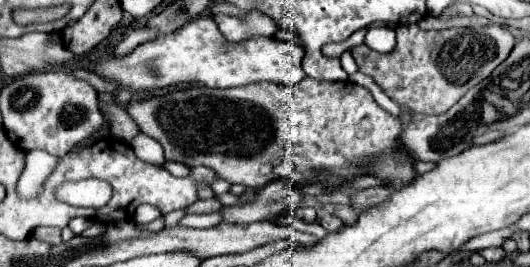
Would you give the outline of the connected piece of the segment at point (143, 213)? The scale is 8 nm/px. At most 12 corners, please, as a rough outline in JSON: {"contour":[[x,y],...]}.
{"contour":[[153,204],[137,206],[133,218],[137,224],[149,224],[159,216]]}

